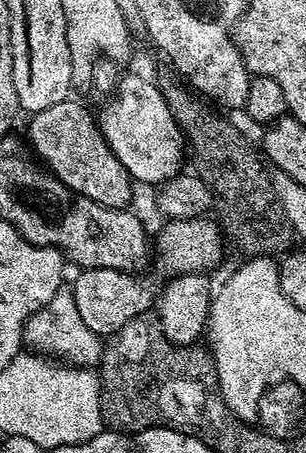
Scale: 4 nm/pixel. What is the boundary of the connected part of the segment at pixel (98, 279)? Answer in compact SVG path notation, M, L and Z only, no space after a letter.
M111 268L81 270L71 286L71 293L82 320L91 332L108 336L119 332L132 318L140 318L146 313L149 305L155 302L155 290L136 273Z

